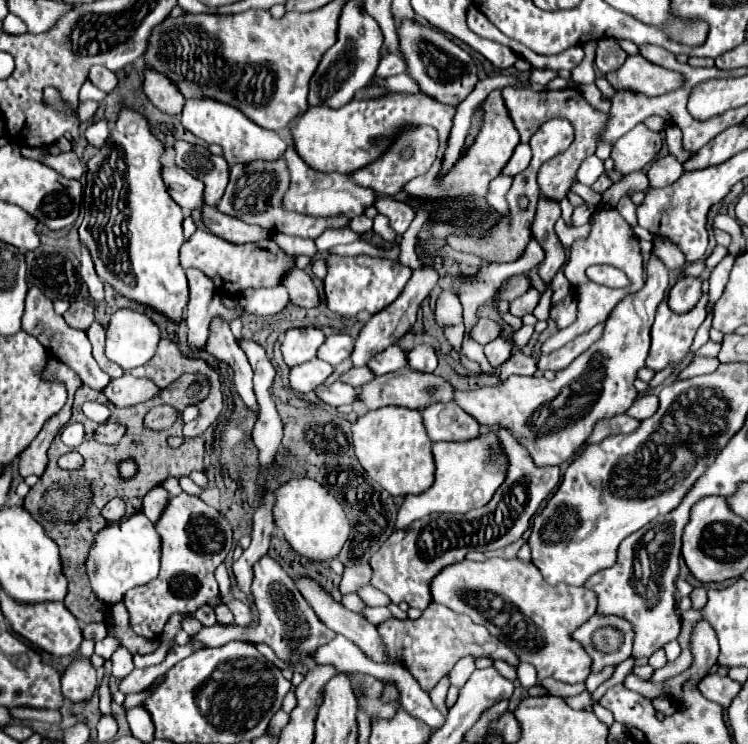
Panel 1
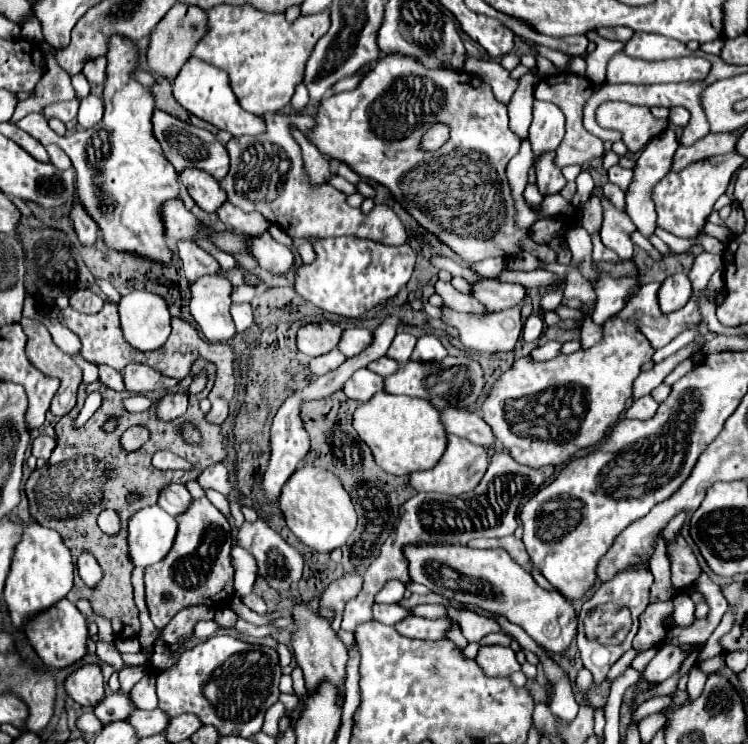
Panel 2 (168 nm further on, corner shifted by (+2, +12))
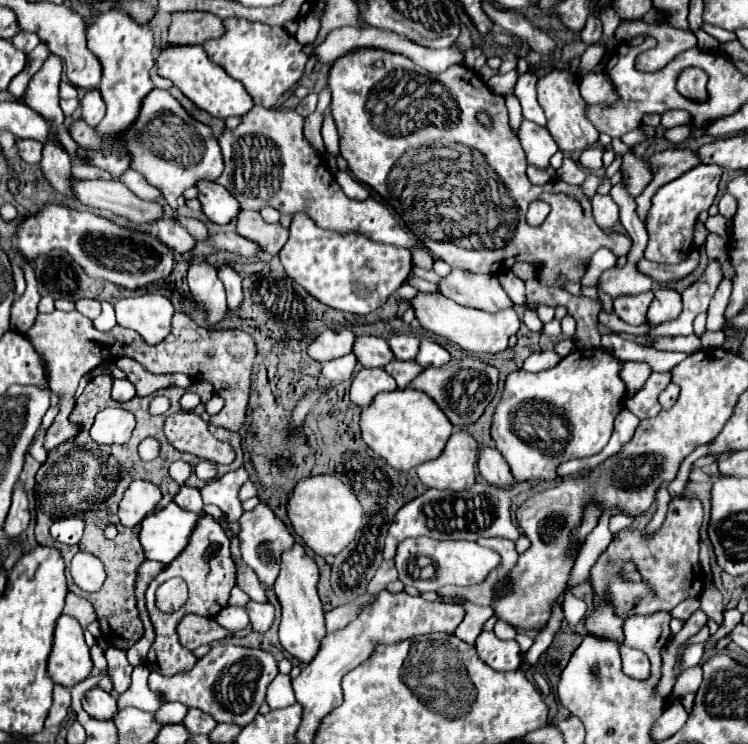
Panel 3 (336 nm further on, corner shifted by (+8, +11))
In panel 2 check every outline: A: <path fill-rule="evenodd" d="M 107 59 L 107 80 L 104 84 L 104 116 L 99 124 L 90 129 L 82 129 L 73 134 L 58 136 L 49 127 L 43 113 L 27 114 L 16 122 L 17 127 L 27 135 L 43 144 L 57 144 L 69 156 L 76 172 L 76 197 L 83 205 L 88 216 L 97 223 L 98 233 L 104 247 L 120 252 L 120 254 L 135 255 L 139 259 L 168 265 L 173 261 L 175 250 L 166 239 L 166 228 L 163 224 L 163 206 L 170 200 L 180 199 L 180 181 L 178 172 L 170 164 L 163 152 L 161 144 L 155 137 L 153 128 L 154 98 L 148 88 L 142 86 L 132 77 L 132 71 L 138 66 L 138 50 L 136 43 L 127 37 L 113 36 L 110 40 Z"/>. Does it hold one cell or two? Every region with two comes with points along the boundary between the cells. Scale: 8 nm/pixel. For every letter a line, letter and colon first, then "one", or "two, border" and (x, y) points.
A: one

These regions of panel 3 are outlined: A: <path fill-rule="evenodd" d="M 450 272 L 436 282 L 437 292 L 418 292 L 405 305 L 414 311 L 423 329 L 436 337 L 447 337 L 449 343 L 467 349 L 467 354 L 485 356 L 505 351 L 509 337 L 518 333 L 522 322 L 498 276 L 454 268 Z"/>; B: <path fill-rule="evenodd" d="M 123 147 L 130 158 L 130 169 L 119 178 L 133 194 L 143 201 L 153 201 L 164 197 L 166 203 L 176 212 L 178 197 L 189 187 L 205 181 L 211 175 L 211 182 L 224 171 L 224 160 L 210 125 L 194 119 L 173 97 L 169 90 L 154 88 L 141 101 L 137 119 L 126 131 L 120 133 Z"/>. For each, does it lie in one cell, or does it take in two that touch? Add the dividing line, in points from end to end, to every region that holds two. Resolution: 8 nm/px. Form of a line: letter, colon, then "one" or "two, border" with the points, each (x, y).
A: two, border (437, 292), (442, 293), (459, 304), (481, 308), (490, 312), (507, 307), (512, 308)
B: two, border (130, 169), (133, 168), (139, 172), (153, 186), (158, 188), (162, 196)

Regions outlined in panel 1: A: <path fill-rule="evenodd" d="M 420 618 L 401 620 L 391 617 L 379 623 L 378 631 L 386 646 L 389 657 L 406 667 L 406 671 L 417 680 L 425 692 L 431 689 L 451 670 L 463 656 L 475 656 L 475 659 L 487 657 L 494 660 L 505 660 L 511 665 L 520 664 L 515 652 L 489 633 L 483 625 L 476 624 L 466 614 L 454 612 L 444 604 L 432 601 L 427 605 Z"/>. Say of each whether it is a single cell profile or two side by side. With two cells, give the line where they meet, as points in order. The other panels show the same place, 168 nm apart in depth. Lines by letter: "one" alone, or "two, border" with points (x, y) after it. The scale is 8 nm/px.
A: one

